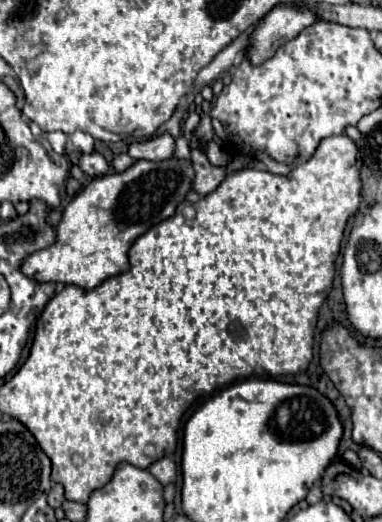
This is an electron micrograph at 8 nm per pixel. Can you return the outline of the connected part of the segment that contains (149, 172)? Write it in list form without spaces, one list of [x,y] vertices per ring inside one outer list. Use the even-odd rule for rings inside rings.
[[[164,159],[164,161],[136,161],[128,171],[124,173],[114,173],[114,175],[102,175],[92,179],[64,209],[60,223],[56,225],[56,241],[40,249],[32,255],[28,255],[20,271],[24,271],[26,277],[32,281],[42,281],[42,283],[62,283],[62,285],[78,285],[82,289],[94,289],[108,277],[120,275],[128,271],[128,251],[132,243],[144,235],[152,225],[168,219],[178,203],[184,201],[186,193],[192,187],[194,171],[190,161],[180,161],[180,159]]]

